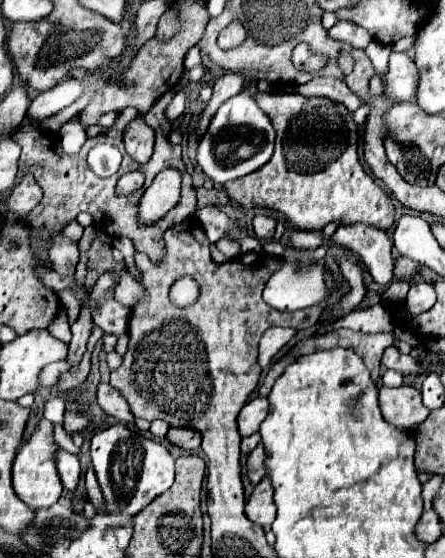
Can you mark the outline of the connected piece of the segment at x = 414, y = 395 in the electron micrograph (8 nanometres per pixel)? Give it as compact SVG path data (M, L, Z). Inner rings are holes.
M407 384L399 388L381 386L379 406L383 418L401 430L413 430L429 416L429 410L421 400L421 392Z

